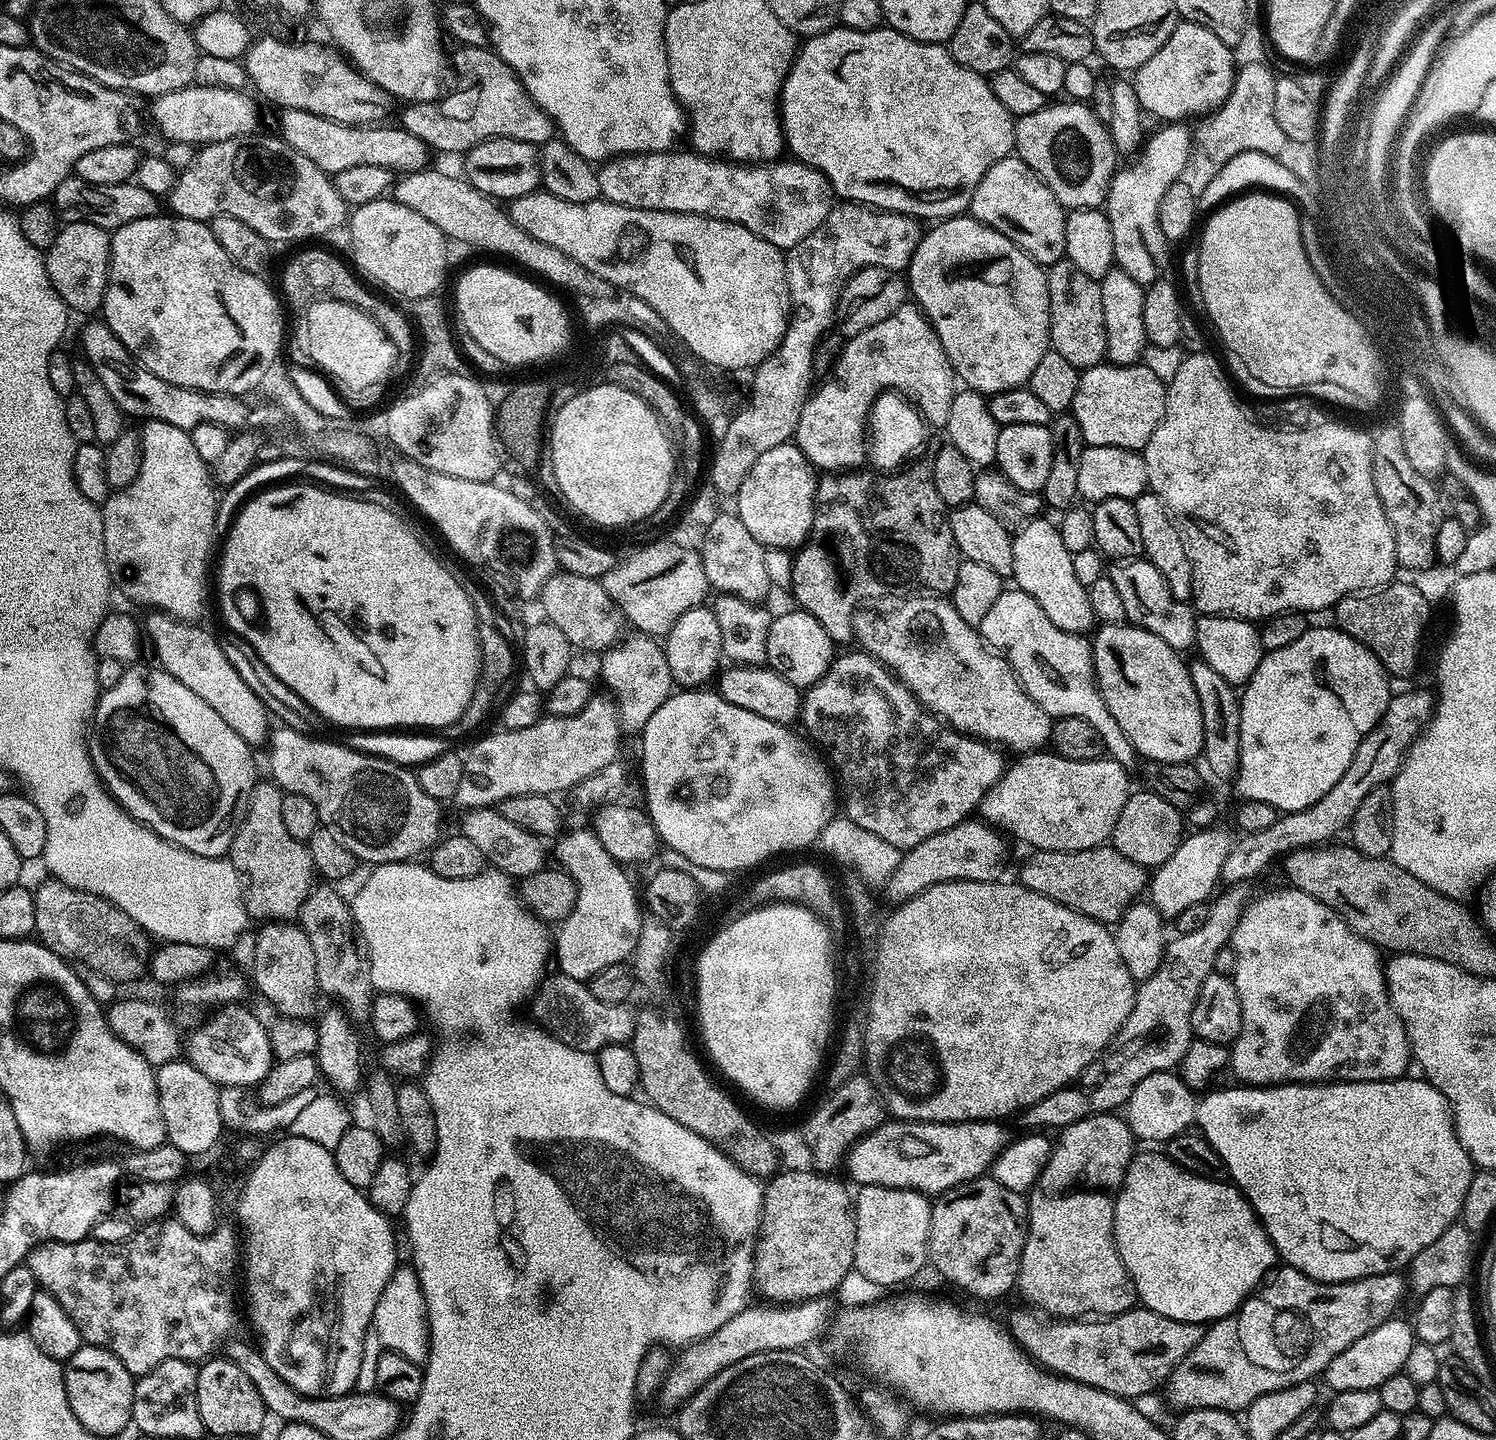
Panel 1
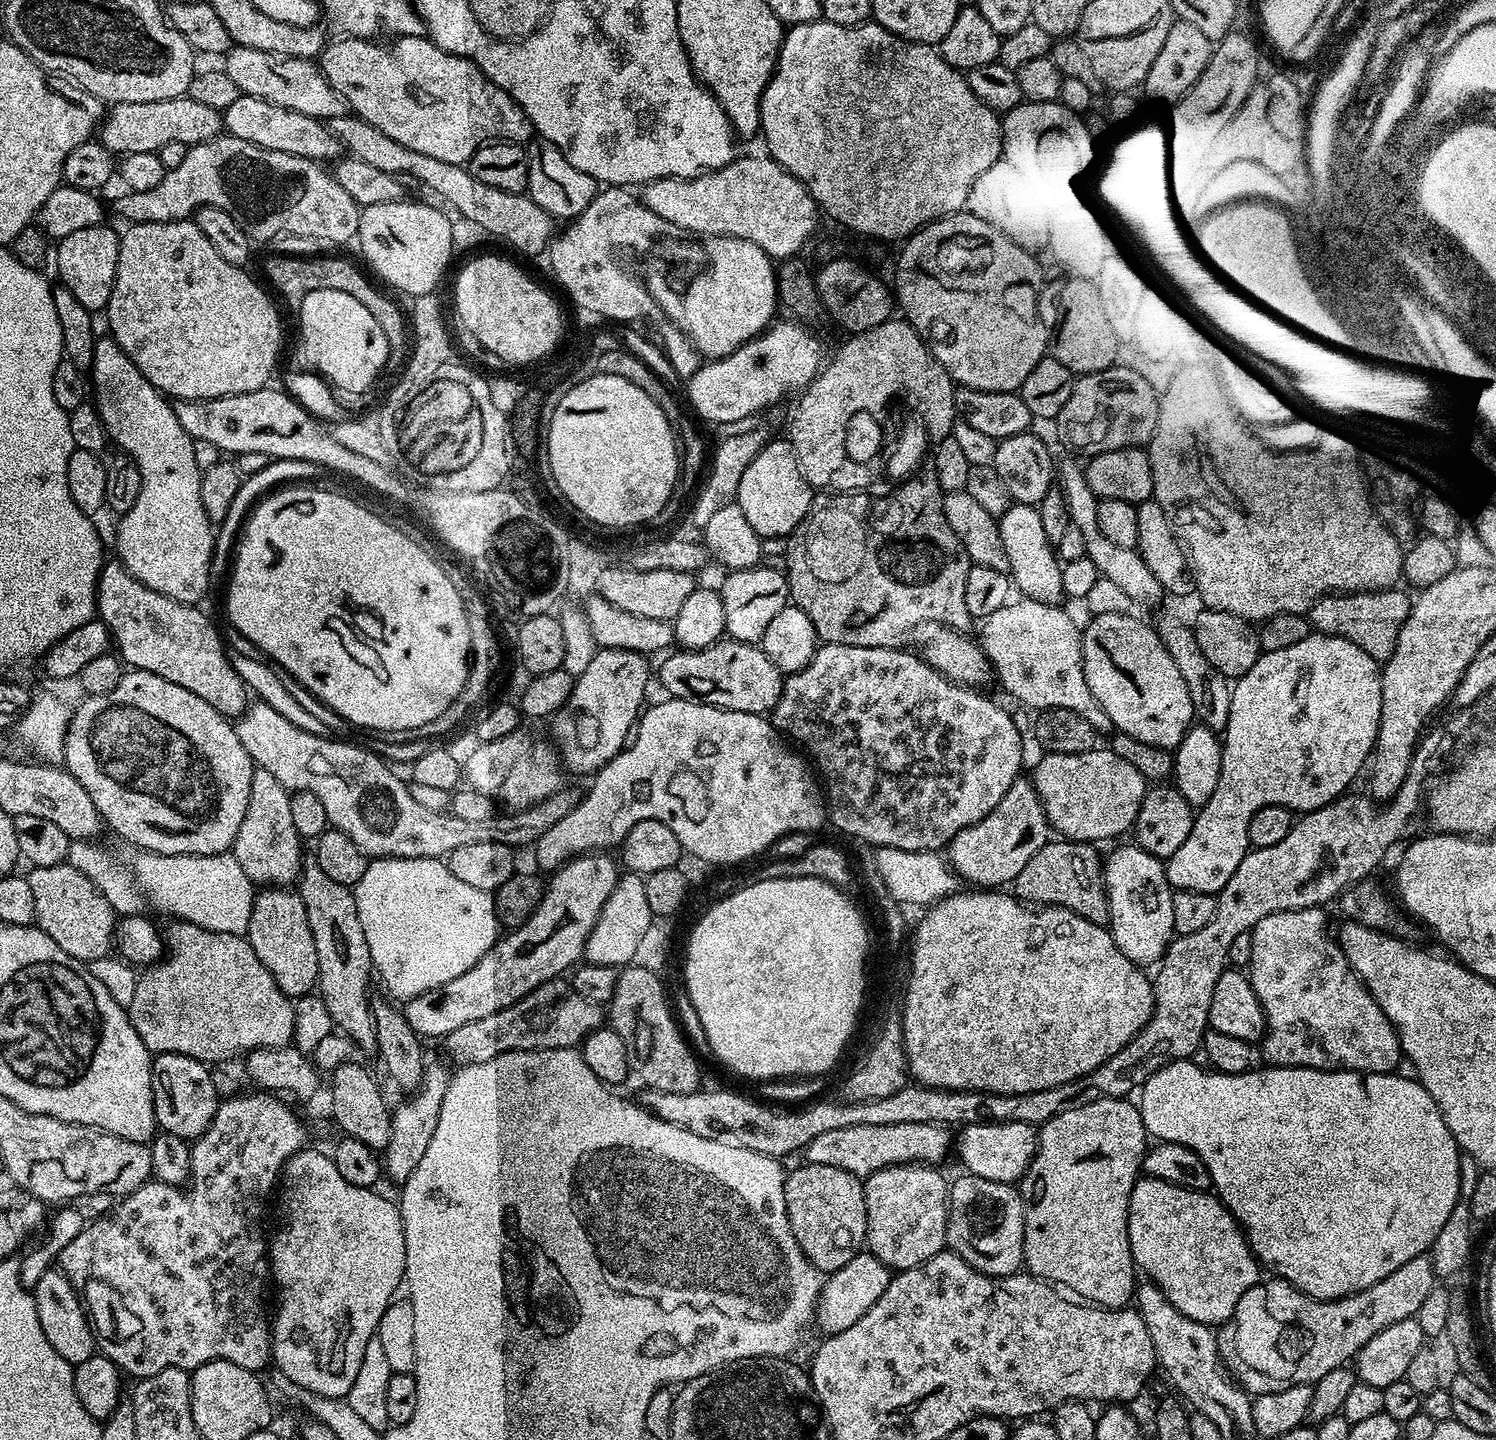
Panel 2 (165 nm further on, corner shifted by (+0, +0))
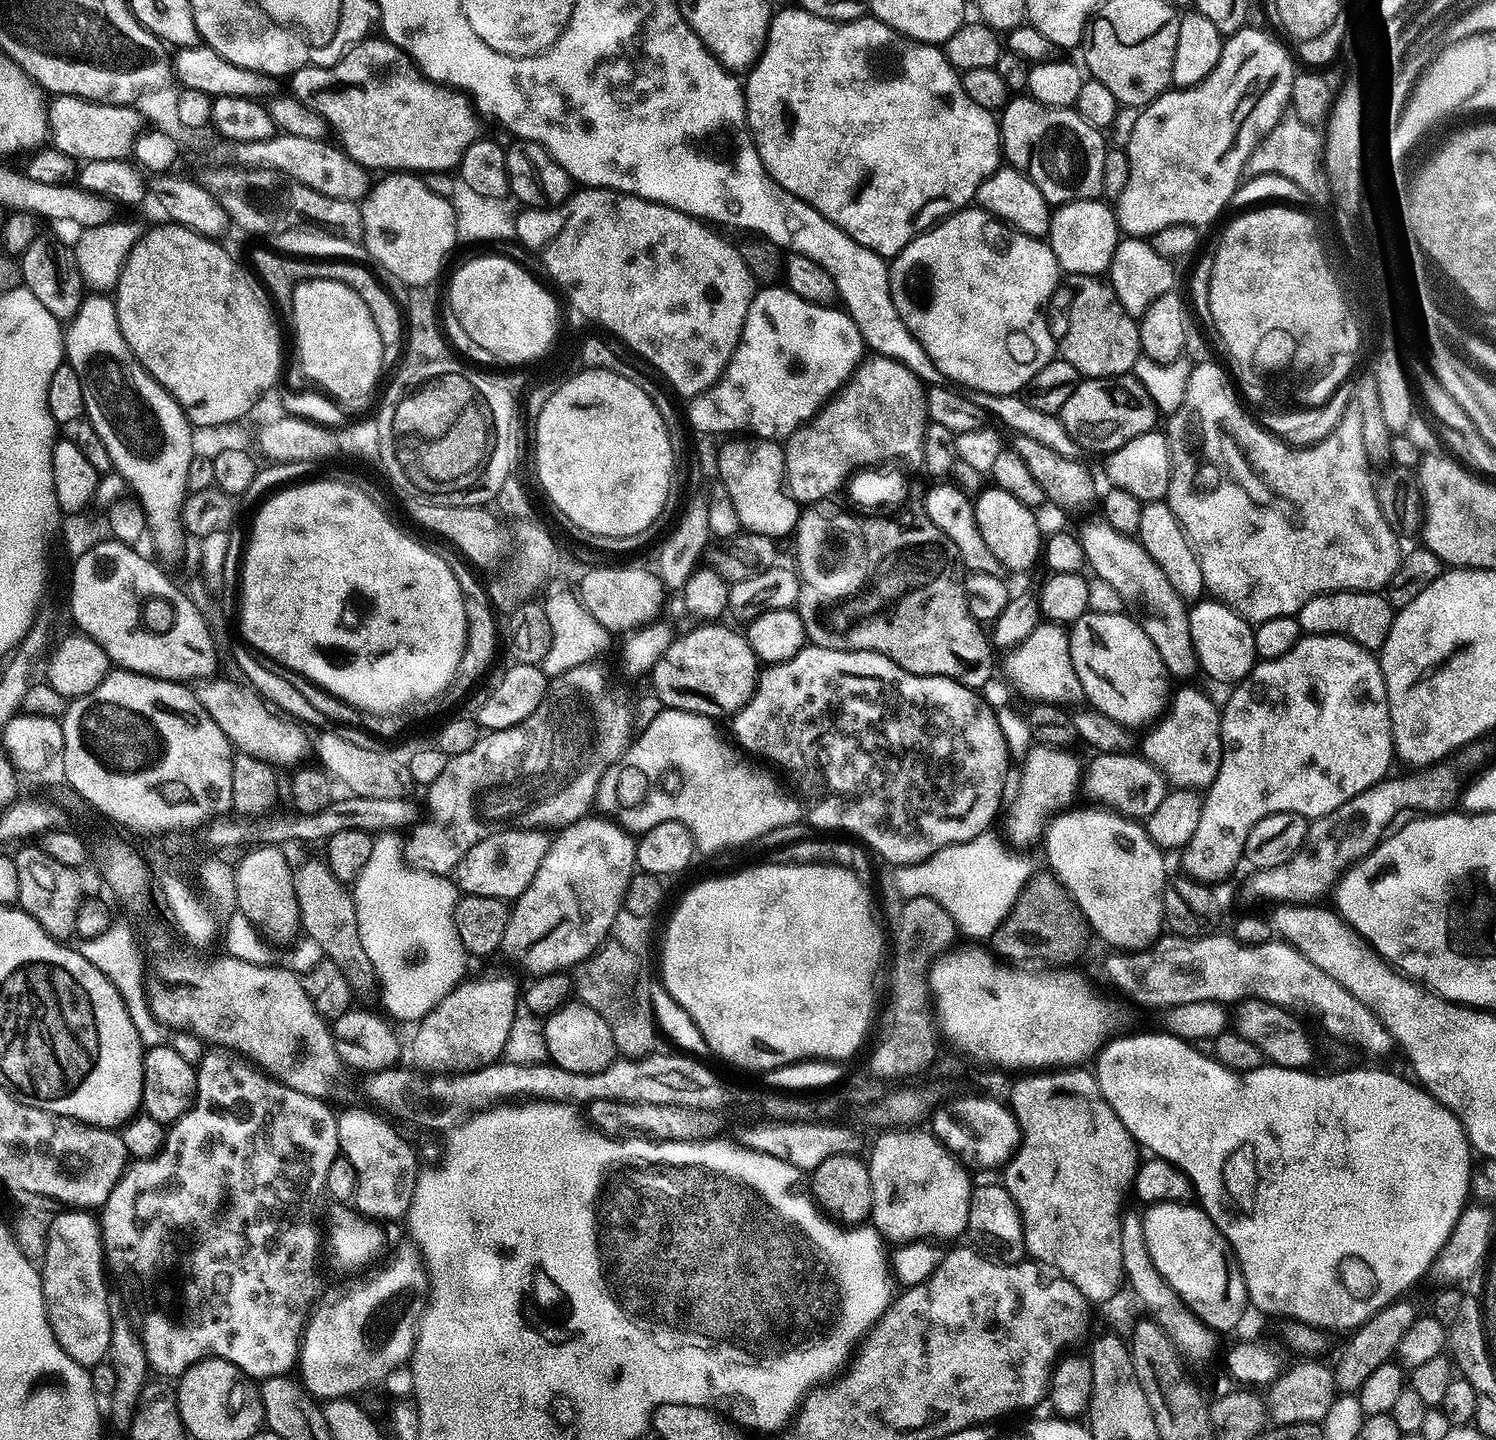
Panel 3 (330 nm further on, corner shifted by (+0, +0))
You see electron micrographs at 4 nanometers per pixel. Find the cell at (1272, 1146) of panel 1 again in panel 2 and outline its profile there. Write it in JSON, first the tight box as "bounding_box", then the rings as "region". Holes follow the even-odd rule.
{"bounding_box":[1138,1059,1462,1300],"region":[[[1186,1059],[1167,1064],[1139,1089],[1138,1107],[1144,1129],[1149,1137],[1157,1141],[1174,1142],[1194,1150],[1198,1158],[1206,1162],[1206,1170],[1210,1170],[1215,1195],[1228,1207],[1232,1217],[1244,1229],[1253,1256],[1265,1265],[1273,1264],[1276,1267],[1275,1275],[1279,1279],[1290,1281],[1295,1288],[1316,1300],[1341,1300],[1343,1296],[1352,1296],[1374,1286],[1374,1282],[1382,1282],[1382,1278],[1394,1274],[1398,1266],[1406,1266],[1406,1262],[1425,1255],[1431,1249],[1450,1212],[1462,1199],[1459,1184],[1461,1150],[1456,1145],[1454,1134],[1450,1134],[1436,1100],[1430,1098],[1430,1094],[1419,1080],[1407,1080],[1404,1076],[1396,1076],[1400,1074],[1387,1072],[1323,1072],[1313,1068],[1275,1066],[1264,1066],[1261,1072],[1249,1070],[1231,1076],[1225,1072],[1209,1070],[1207,1067],[1199,1068],[1192,1063],[1196,1062]]]}

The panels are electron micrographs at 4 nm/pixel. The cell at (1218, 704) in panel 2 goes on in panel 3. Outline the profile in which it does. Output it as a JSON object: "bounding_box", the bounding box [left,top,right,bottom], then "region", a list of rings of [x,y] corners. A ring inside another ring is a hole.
{"bounding_box":[1078,522,1198,682],"region":[[[1103,522],[1090,524],[1078,532],[1082,542],[1084,558],[1089,569],[1098,578],[1110,582],[1118,594],[1122,594],[1125,605],[1129,609],[1136,608],[1134,619],[1146,630],[1150,642],[1158,649],[1158,655],[1166,666],[1169,677],[1188,682],[1192,675],[1197,675],[1198,665],[1194,642],[1190,638],[1189,605],[1180,597],[1178,590],[1170,586],[1170,581],[1162,570],[1158,570],[1158,562],[1146,554],[1139,539],[1118,534],[1110,525]]]}

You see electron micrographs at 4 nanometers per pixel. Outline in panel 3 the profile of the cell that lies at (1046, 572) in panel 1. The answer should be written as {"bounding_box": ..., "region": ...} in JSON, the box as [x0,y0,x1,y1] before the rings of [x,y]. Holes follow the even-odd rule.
{"bounding_box":[975,486,1042,573],"region":[[[995,486],[987,487],[979,496],[975,497],[976,521],[986,538],[986,546],[994,553],[994,558],[1002,562],[1002,566],[1009,573],[1024,572],[1032,568],[1042,556],[1042,535],[1040,524],[1036,521],[1037,513],[1026,507],[1014,494],[1006,494],[1006,490]]]}

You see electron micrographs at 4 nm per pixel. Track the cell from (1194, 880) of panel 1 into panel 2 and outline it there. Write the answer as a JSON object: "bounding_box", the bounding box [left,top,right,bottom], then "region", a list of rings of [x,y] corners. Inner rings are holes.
{"bounding_box":[1164,634,1382,893],"region":[[[1310,634],[1306,638],[1302,638],[1302,642],[1297,642],[1295,646],[1286,646],[1282,650],[1261,652],[1254,662],[1254,666],[1250,666],[1250,670],[1246,670],[1246,674],[1239,677],[1231,685],[1230,718],[1222,733],[1222,774],[1218,778],[1218,786],[1214,789],[1214,794],[1210,794],[1210,802],[1206,802],[1203,808],[1195,813],[1190,826],[1190,835],[1187,836],[1186,842],[1182,842],[1182,846],[1178,846],[1178,850],[1174,850],[1174,854],[1167,857],[1164,864],[1164,877],[1168,879],[1169,888],[1177,892],[1220,893],[1226,886],[1226,882],[1230,882],[1234,870],[1238,870],[1238,862],[1242,862],[1244,853],[1249,847],[1250,818],[1255,812],[1275,804],[1296,814],[1316,812],[1320,808],[1326,807],[1327,804],[1331,804],[1332,801],[1339,800],[1351,789],[1348,787],[1351,786],[1352,779],[1363,768],[1365,771],[1376,746],[1376,735],[1380,729],[1380,719],[1382,718],[1381,671],[1382,668],[1378,661],[1370,658],[1370,654],[1366,654],[1366,650],[1362,650],[1362,646],[1354,646],[1354,642],[1350,642],[1344,636]]]}

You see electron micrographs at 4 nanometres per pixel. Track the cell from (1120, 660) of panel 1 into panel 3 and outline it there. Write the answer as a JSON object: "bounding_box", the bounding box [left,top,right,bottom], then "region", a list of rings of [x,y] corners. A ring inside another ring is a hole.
{"bounding_box":[1068,612,1170,730],"region":[[[1084,612],[1070,625],[1068,641],[1070,662],[1074,662],[1074,674],[1082,682],[1084,700],[1092,703],[1089,705],[1095,711],[1133,730],[1155,725],[1165,715],[1170,703],[1168,671],[1154,642],[1131,615]]]}

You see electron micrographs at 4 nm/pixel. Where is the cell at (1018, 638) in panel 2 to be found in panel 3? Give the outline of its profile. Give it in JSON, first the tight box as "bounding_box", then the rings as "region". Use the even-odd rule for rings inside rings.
{"bounding_box":[1004,622,1084,706],"region":[[[1042,622],[1021,644],[1016,645],[1007,653],[1004,660],[1004,672],[1008,680],[1024,696],[1029,696],[1030,701],[1041,704],[1069,706],[1068,704],[1081,703],[1084,700],[1082,682],[1078,682],[1078,674],[1074,674],[1074,662],[1070,662],[1070,642],[1068,632],[1061,625],[1051,622]]]}

